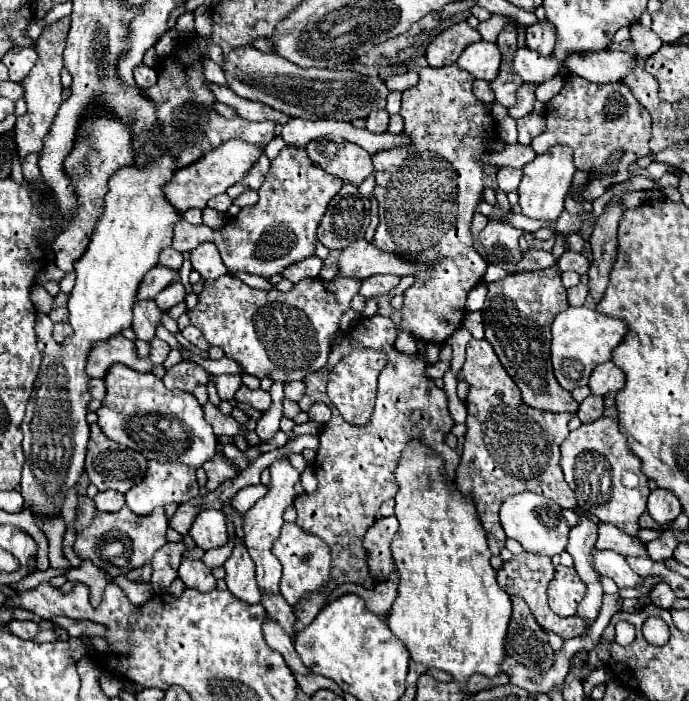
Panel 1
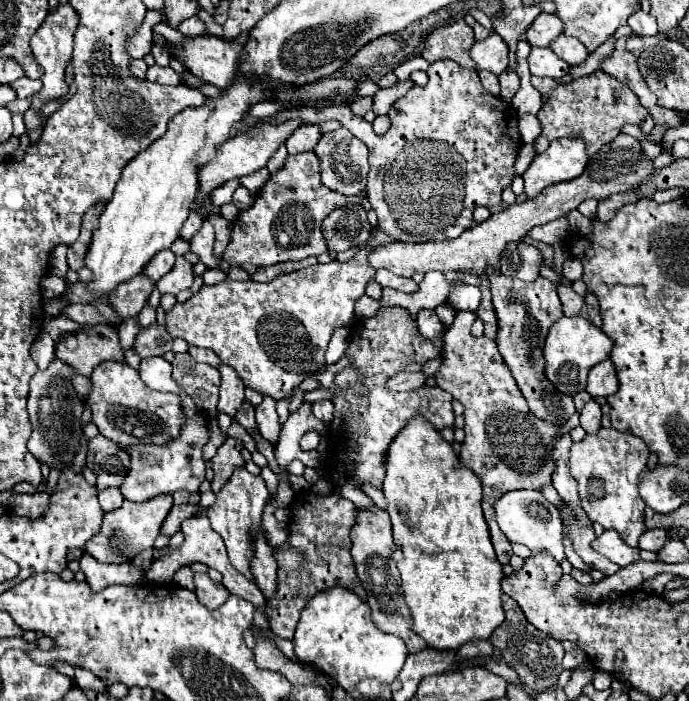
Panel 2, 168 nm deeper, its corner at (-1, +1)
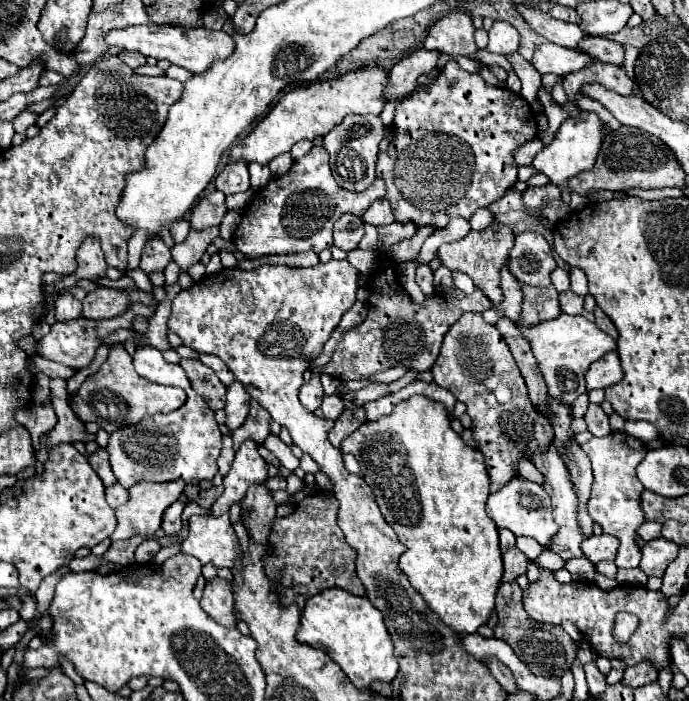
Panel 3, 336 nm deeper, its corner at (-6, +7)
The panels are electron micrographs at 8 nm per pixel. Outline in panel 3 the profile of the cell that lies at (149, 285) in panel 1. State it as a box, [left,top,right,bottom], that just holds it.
[82,287,130,319]

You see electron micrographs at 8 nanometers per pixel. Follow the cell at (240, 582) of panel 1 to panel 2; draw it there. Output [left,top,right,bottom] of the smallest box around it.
[207,467,269,581]

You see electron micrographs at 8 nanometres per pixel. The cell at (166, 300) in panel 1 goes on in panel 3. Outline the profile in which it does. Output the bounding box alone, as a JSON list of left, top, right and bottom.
[172,227,218,271]

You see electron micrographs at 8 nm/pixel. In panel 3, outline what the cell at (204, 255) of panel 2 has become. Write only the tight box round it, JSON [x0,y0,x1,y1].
[190,191,226,231]

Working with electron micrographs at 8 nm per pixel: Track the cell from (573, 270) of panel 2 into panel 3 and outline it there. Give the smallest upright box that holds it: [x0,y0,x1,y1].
[570,269,588,297]

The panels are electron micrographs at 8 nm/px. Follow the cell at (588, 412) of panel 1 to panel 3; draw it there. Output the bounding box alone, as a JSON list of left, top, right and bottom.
[584,403,610,437]

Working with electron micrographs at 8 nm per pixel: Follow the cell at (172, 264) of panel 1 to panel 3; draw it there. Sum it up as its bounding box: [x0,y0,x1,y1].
[140,237,172,275]

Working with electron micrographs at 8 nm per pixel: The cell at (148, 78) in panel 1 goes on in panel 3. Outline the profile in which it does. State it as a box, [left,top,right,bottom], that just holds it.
[118,51,146,69]

